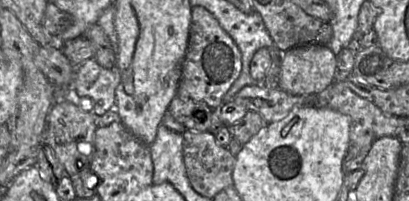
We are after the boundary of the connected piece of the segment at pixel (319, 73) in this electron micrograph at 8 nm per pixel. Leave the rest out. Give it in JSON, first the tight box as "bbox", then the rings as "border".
{"bbox":[278,46,336,96],"border":[[[297,46],[281,54],[278,88],[295,96],[321,92],[336,81],[336,55],[328,46]]]}

